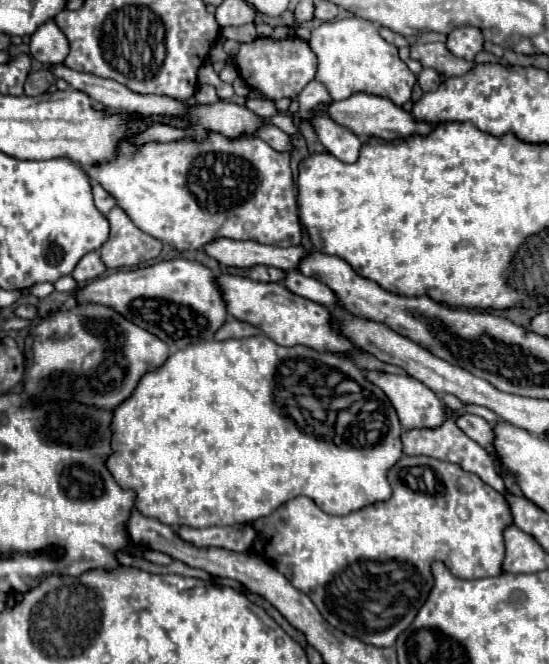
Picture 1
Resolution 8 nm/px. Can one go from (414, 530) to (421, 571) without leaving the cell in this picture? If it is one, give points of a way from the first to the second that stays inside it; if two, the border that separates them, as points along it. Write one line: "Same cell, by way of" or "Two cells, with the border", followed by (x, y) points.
Same cell, by way of (423, 551)

